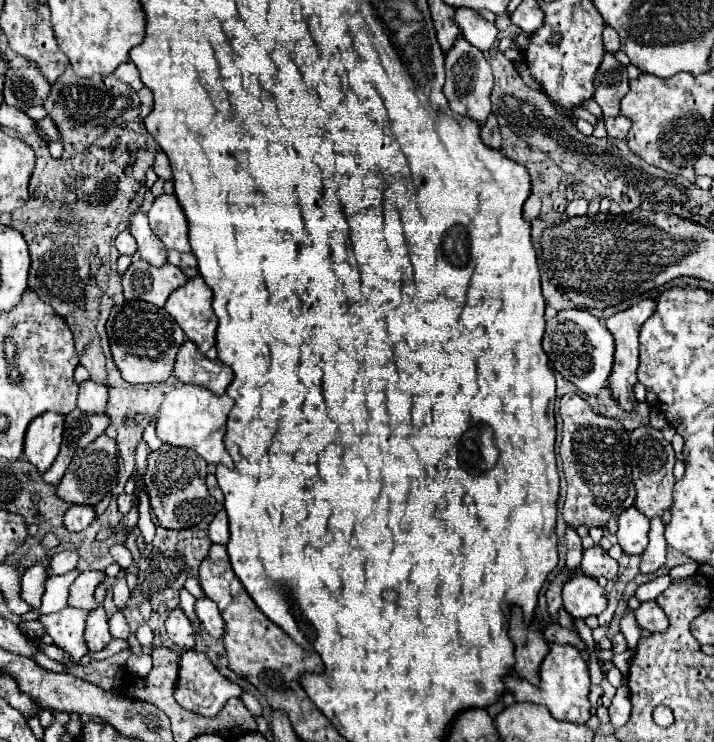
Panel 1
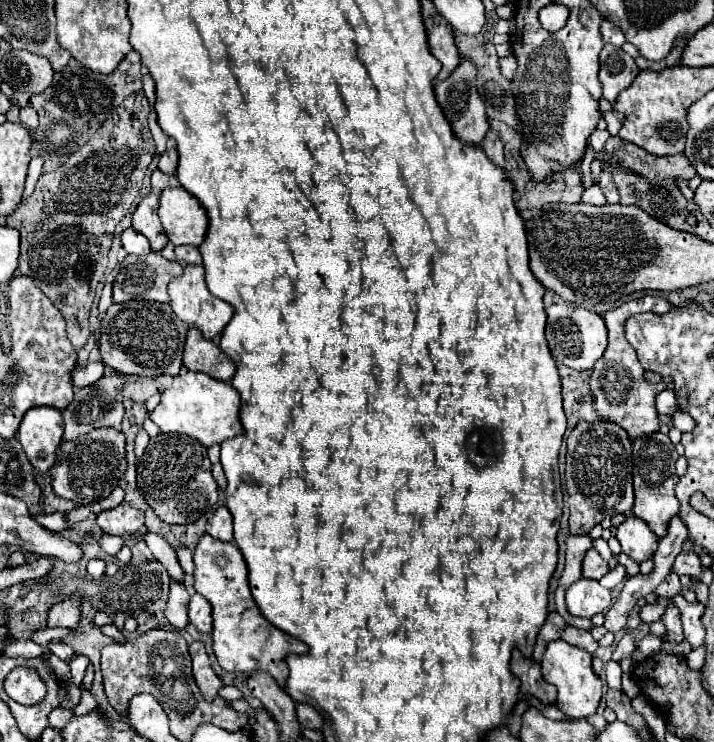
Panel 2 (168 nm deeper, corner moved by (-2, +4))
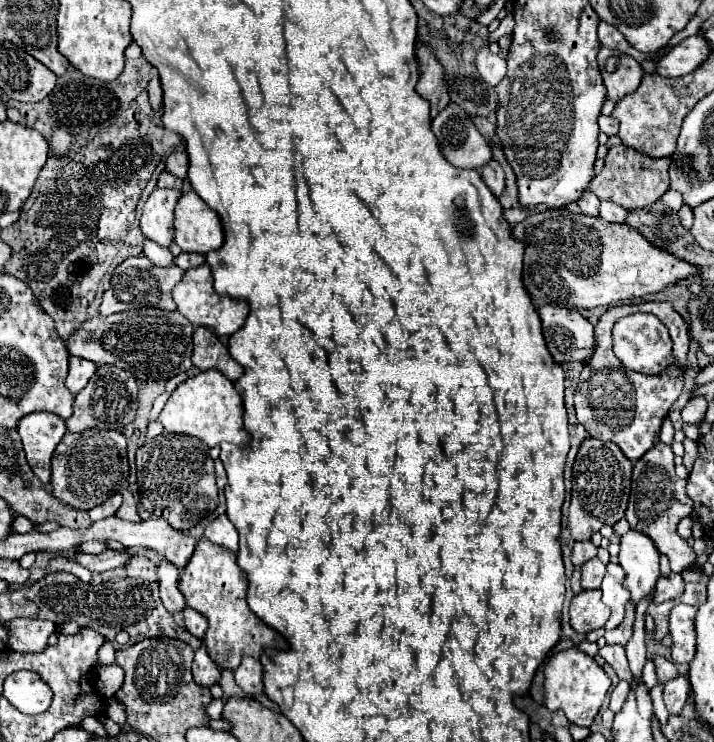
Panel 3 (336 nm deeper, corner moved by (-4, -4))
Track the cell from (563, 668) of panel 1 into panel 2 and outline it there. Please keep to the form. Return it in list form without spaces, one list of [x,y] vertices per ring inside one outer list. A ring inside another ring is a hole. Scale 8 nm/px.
[[[560,638],[548,642],[544,660],[542,660],[542,674],[544,674],[546,682],[556,686],[556,690],[558,690],[556,706],[568,718],[572,718],[572,720],[588,718],[590,714],[596,712],[600,698],[602,698],[602,680],[592,672],[592,656],[586,650],[576,648]]]

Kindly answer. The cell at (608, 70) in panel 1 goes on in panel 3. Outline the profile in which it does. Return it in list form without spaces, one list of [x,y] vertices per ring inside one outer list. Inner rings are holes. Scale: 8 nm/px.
[[[600,48],[598,66],[608,88],[608,98],[618,102],[622,96],[634,92],[642,80],[642,66],[628,54],[612,48]]]

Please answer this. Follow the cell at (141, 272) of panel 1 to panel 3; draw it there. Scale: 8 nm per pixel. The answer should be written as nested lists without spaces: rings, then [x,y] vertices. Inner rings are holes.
[[[136,256],[124,260],[120,266],[116,266],[112,278],[110,278],[110,288],[102,294],[102,304],[98,312],[102,316],[120,312],[122,308],[162,308],[162,310],[176,310],[176,304],[172,300],[172,288],[182,280],[182,270],[172,264],[166,268],[154,266],[146,256]]]

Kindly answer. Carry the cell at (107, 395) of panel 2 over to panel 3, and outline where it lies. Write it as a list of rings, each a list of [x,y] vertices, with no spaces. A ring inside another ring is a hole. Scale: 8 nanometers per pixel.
[[[112,364],[98,366],[94,376],[88,380],[88,384],[76,394],[74,414],[66,420],[66,426],[70,432],[84,432],[86,428],[122,430],[136,416],[136,408],[138,408],[136,396],[138,396],[138,386],[136,386],[136,378],[130,376],[130,372]]]

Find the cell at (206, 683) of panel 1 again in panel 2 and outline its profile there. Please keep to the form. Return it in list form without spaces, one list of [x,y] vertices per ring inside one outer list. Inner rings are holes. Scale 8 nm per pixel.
[[[200,640],[190,644],[190,656],[192,656],[192,674],[194,674],[194,680],[196,680],[202,696],[204,696],[204,700],[214,702],[218,698],[218,690],[224,684],[216,676],[216,672],[212,670],[206,648],[204,648],[204,644]]]

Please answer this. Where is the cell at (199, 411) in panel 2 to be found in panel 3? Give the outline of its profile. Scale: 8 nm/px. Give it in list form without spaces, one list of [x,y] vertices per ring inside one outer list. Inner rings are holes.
[[[204,370],[198,372],[196,376],[188,378],[182,382],[166,402],[160,422],[168,432],[180,432],[180,434],[190,434],[198,436],[204,440],[210,448],[220,444],[220,442],[230,442],[230,444],[248,444],[250,434],[246,432],[242,424],[242,398],[234,388],[234,382],[228,380],[222,372],[218,370]]]

